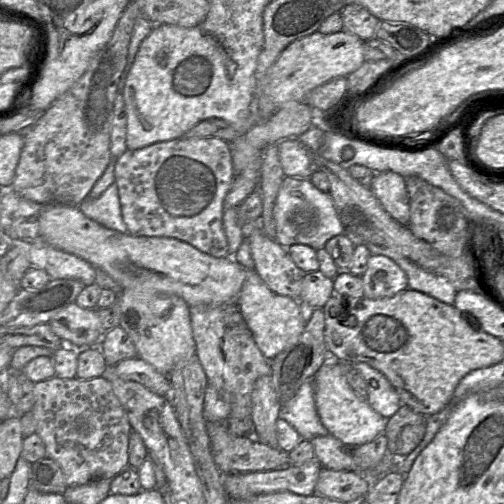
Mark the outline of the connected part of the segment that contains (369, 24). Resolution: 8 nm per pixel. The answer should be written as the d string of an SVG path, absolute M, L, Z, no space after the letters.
M355 3L347 4L339 13L343 21L342 31L355 34L364 41L376 37L382 21L365 7Z

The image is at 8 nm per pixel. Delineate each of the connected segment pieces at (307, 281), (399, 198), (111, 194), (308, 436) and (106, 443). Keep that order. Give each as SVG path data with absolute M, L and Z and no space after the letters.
M317 270L304 275L298 300L302 306L323 309L333 293L333 279L326 277Z
M392 171L376 173L370 189L394 220L402 225L408 225L410 209L403 176Z
M114 181L98 198L85 198L79 205L81 212L100 225L121 233L128 233L121 213L118 187Z
M312 381L303 384L295 398L282 405L279 415L279 418L286 420L304 440L311 441L315 437L329 434L317 413Z
M53 377L35 383L33 393L32 412L37 424L36 433L45 445L46 457L60 466L67 487L87 484L97 479L113 479L128 466L129 437L132 428L124 408L106 377L87 380Z

